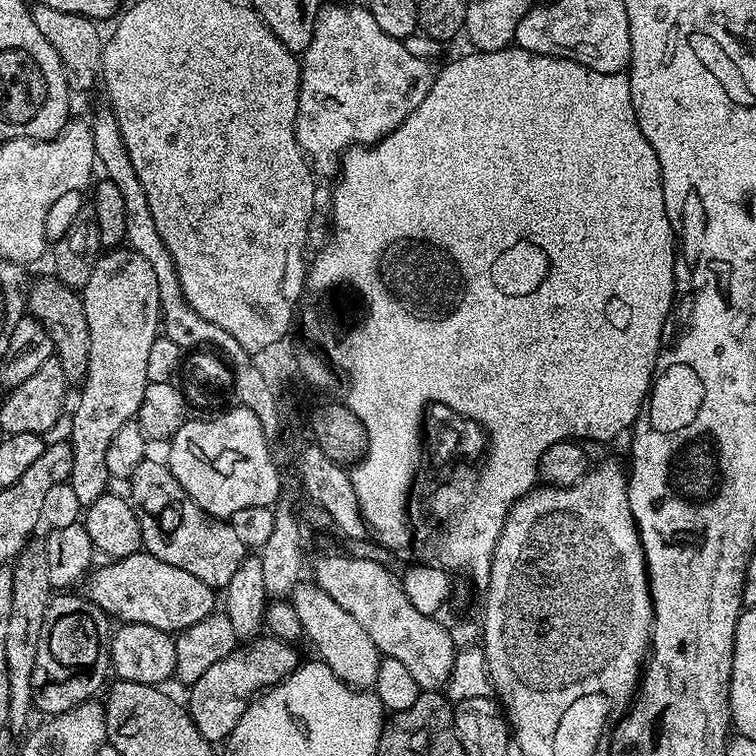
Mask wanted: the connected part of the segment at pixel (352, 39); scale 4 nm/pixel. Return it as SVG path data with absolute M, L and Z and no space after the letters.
M325 3L316 19L310 46L302 53L302 59L300 60L300 93L298 94L298 114L296 115L298 146L304 151L305 156L315 158L315 156L336 155L336 157L339 157L349 148L376 144L382 138L389 136L410 114L414 114L414 110L418 110L422 98L426 98L426 94L430 94L430 86L434 81L436 81L436 72L434 71L433 61L414 58L414 54L410 54L410 50L406 50L402 40L390 38L390 34L386 34L386 30L382 30L378 26L378 22L374 22L374 14L370 14L367 7L360 5L359 8L356 4Z

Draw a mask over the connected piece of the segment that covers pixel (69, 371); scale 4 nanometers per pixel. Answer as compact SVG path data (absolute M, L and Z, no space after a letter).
M55 275L40 276L26 288L26 308L31 317L48 332L54 345L54 358L62 366L62 374L69 385L79 385L88 373L90 362L90 326L86 326L86 310L81 293L67 288Z

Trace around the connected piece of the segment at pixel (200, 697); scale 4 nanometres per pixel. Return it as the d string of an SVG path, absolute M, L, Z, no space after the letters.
M264 634L214 662L198 682L191 684L189 692L192 693L186 699L187 710L194 718L194 726L198 726L198 734L213 746L219 745L219 740L227 741L254 697L285 680L301 663L302 657L292 648L295 647L289 641Z

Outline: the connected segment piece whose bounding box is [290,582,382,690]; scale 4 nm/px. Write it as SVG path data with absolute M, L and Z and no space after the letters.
M314 582L297 584L290 593L290 602L302 622L304 636L312 639L316 647L315 655L330 666L330 670L334 670L344 684L357 690L371 689L378 678L382 655L374 642L370 642L370 634L366 634L366 630L362 630L362 626L358 626L358 622L354 622L354 618L350 618L342 606L338 606L338 602L334 602L334 598L330 598L330 594L326 594L326 590Z

